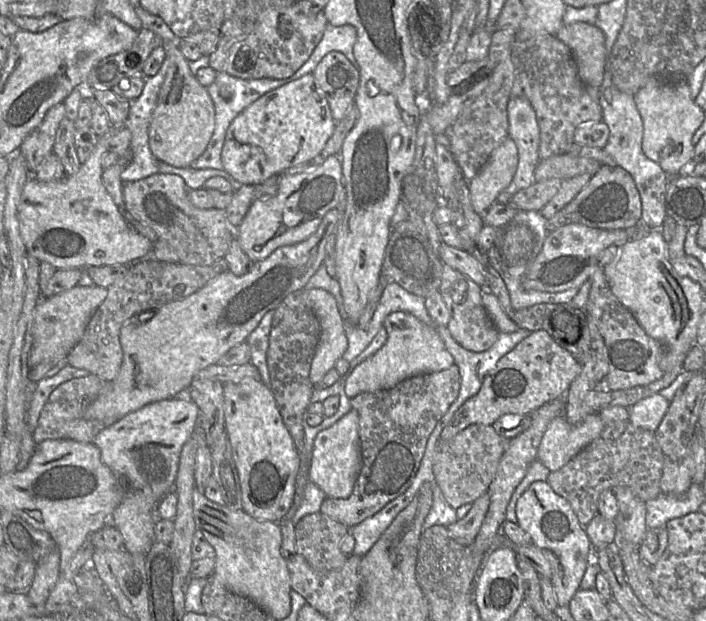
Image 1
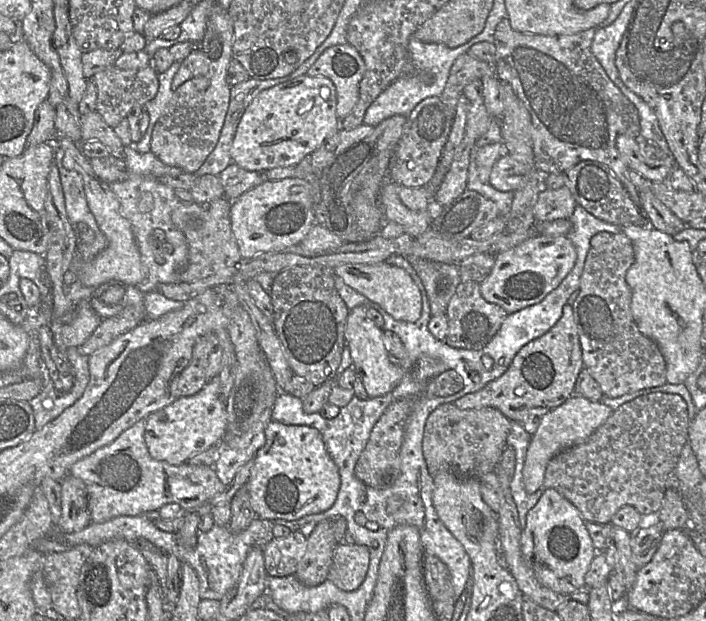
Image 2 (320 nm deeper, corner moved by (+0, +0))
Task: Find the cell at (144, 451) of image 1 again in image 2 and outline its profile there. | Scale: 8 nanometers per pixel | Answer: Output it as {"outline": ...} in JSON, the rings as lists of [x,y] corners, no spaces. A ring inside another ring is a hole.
{"outline":[[[217,375],[196,394],[179,397],[169,405],[146,416],[144,440],[153,459],[177,466],[217,445],[226,431],[226,400],[221,394]]]}

